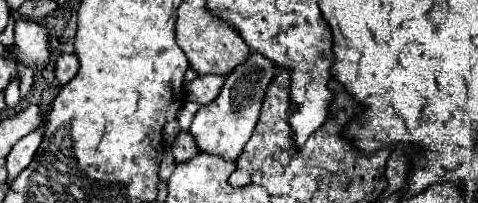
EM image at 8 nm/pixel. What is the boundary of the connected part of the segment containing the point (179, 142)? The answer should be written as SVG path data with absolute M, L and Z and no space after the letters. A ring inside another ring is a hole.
M180 131L176 135L176 139L172 141L170 145L174 157L176 157L176 163L182 163L182 161L188 161L190 157L194 157L198 153L198 147L196 147L196 141L194 141L194 135L188 133L188 131Z

